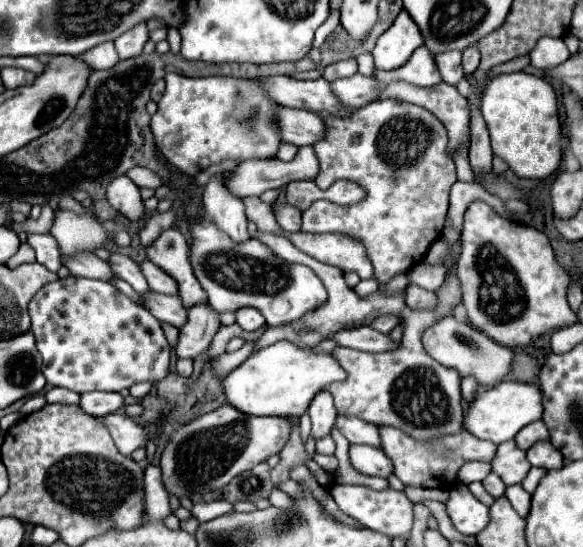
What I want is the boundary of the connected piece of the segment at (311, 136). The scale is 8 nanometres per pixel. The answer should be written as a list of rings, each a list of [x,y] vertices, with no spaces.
[[[279,108],[277,122],[281,128],[283,142],[301,146],[313,146],[317,140],[325,138],[325,118],[317,116],[315,112],[307,110],[293,110],[293,108]]]

